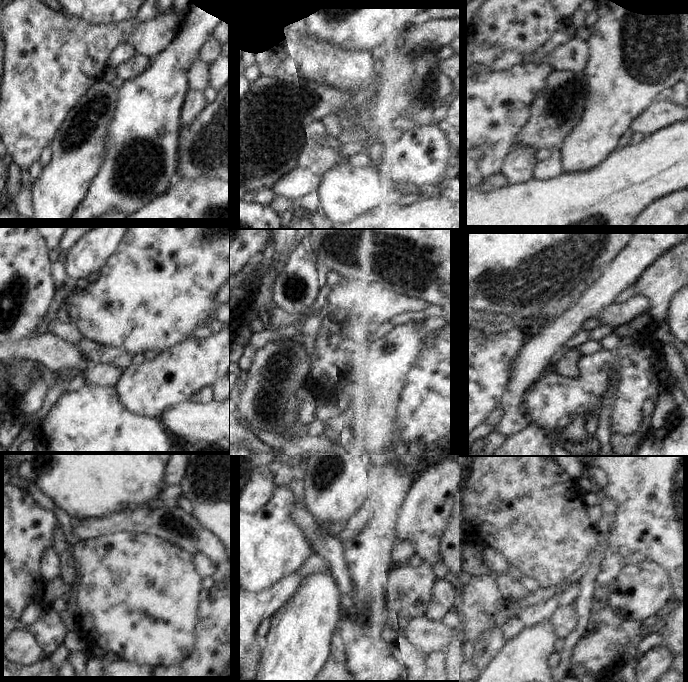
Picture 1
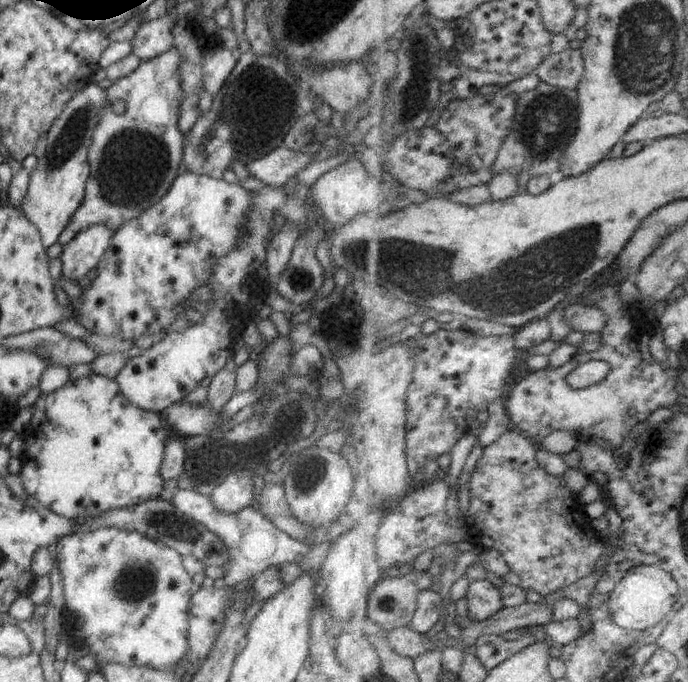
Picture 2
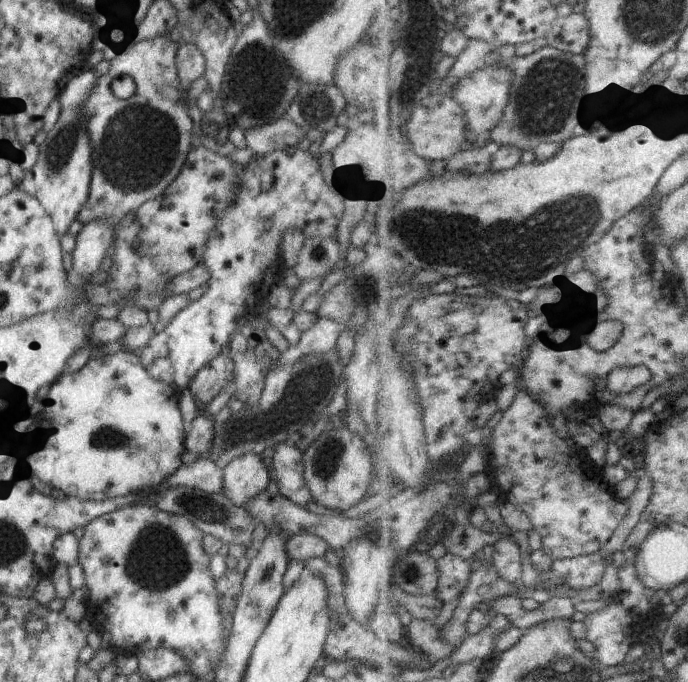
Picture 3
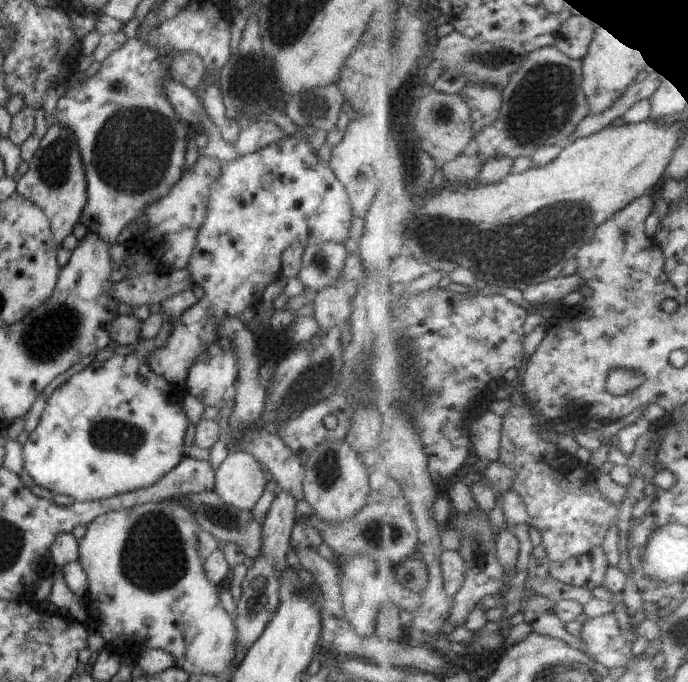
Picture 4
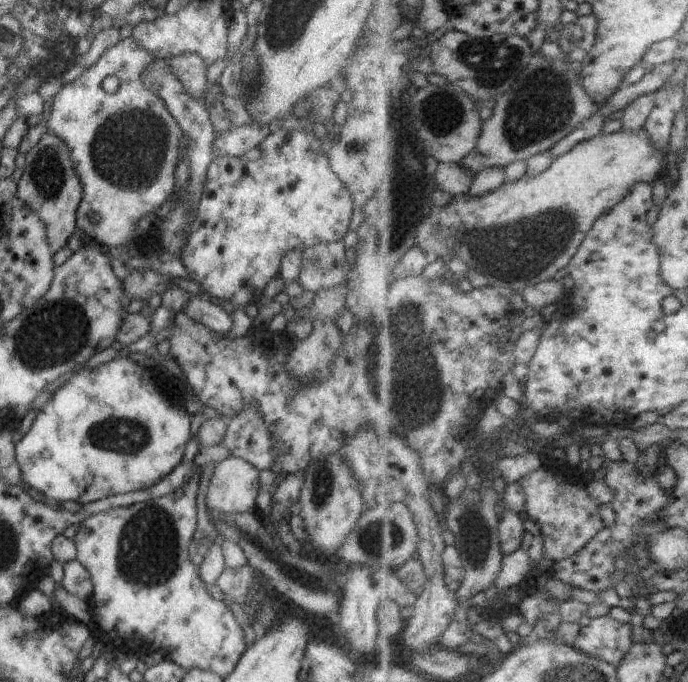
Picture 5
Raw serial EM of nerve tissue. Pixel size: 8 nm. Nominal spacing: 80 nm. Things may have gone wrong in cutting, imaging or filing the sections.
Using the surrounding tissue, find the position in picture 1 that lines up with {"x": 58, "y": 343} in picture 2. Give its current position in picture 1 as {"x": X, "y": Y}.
{"x": 62, "y": 349}

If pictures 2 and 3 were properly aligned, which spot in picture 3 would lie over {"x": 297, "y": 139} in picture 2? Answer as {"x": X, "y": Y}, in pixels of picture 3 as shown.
{"x": 304, "y": 112}

